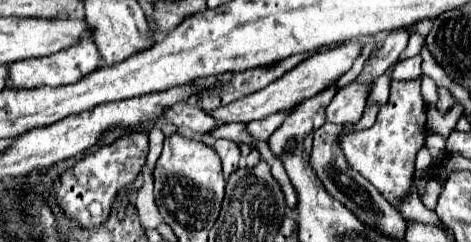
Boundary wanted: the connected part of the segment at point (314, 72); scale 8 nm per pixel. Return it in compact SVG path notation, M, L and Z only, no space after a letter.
M347 41L347 43L331 47L327 51L319 51L315 55L307 57L305 61L301 61L295 69L291 69L289 73L285 73L277 81L269 83L265 89L261 89L261 91L257 91L257 93L253 93L249 97L243 97L241 101L233 101L233 105L225 105L221 109L215 109L209 115L213 115L215 119L219 119L223 123L231 123L231 121L247 123L247 121L253 121L253 119L265 119L267 115L279 113L283 109L291 109L299 101L303 101L307 97L313 97L315 93L329 87L331 81L337 81L339 77L343 77L351 69L353 61L361 55L361 49L363 49L361 41Z

